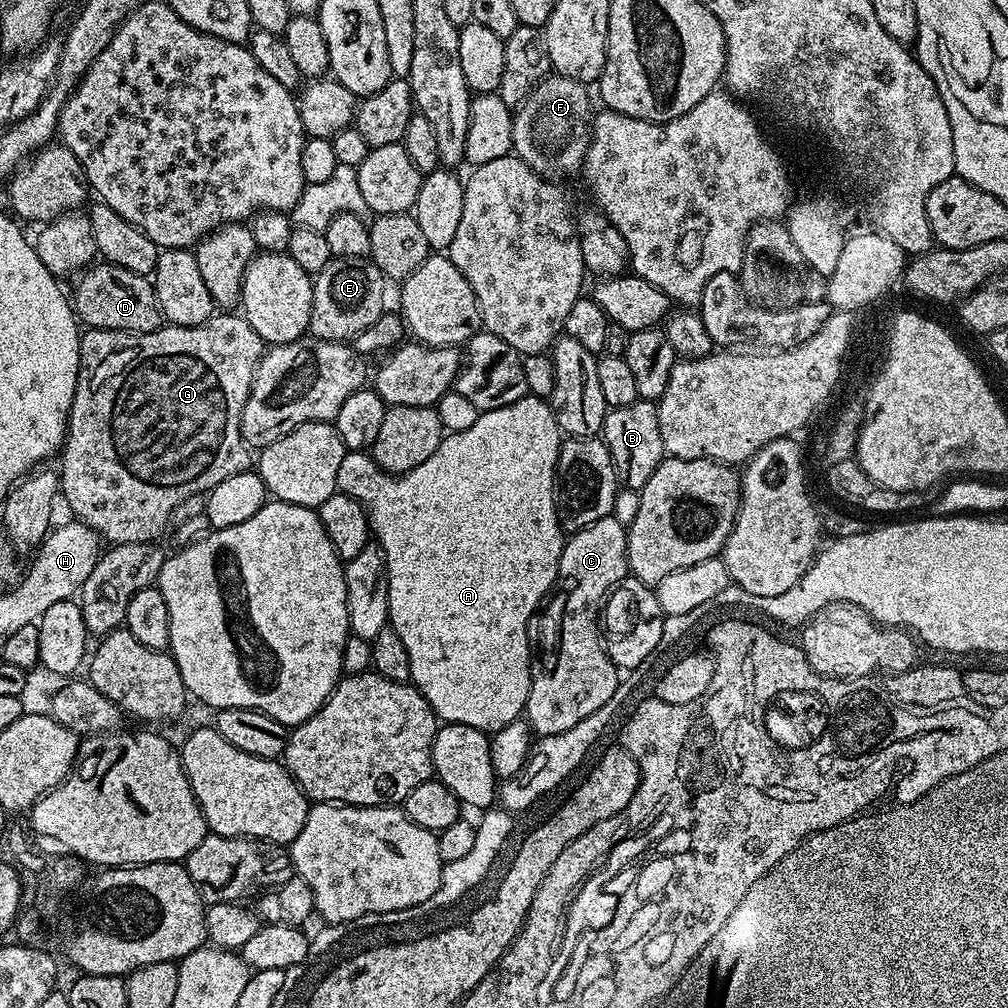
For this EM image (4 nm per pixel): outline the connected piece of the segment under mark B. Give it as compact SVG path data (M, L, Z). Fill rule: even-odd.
M639 399L630 406L611 409L604 420L602 439L612 455L617 481L625 488L643 488L650 474L654 474L666 456L658 422L658 407L650 400Z

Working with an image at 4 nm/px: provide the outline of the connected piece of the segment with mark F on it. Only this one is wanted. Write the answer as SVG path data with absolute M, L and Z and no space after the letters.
M549 74L512 117L512 152L545 178L560 178L571 172L579 173L584 167L588 144L592 140L594 107L588 97L589 85L574 78Z

